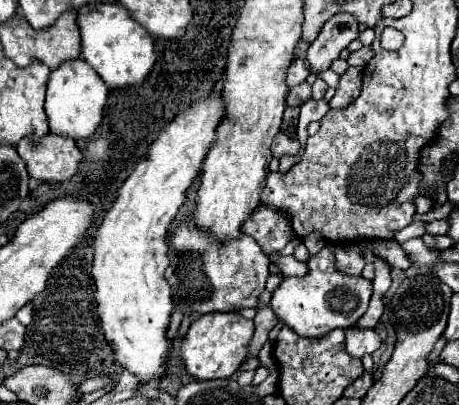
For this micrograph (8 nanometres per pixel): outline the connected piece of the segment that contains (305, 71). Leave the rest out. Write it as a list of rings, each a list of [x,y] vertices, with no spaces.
[[[297,58],[289,66],[289,72],[287,72],[287,86],[295,86],[306,80],[310,74],[309,68],[305,65],[305,61],[302,58]]]

